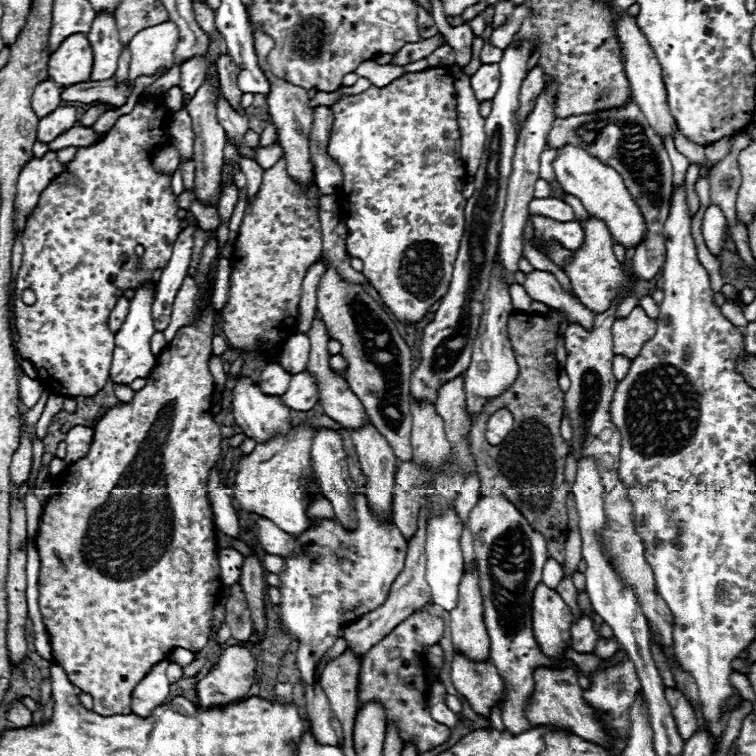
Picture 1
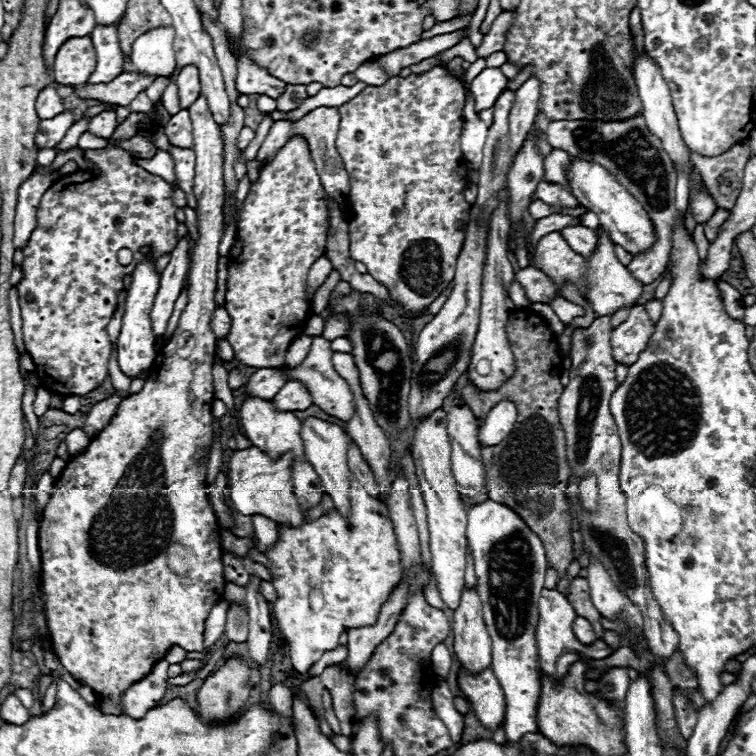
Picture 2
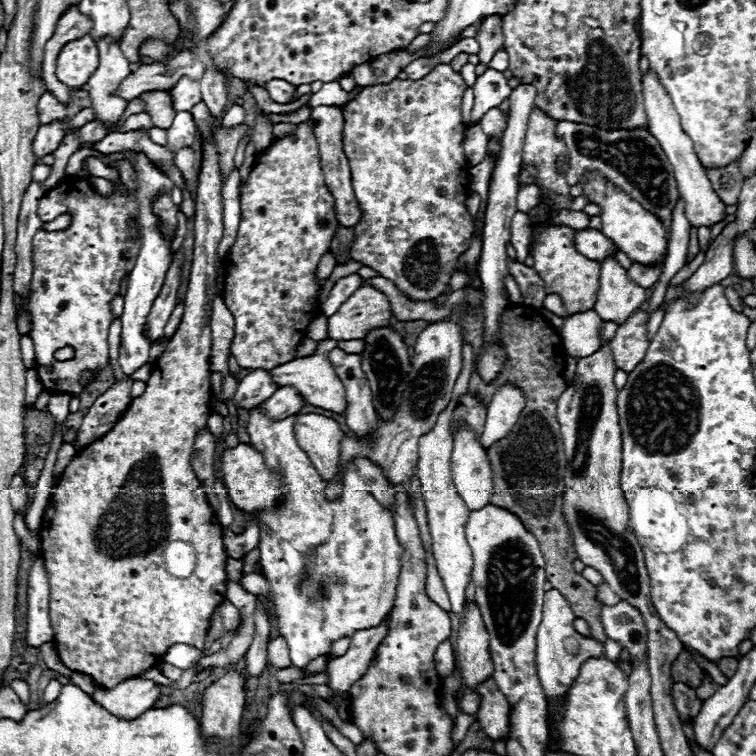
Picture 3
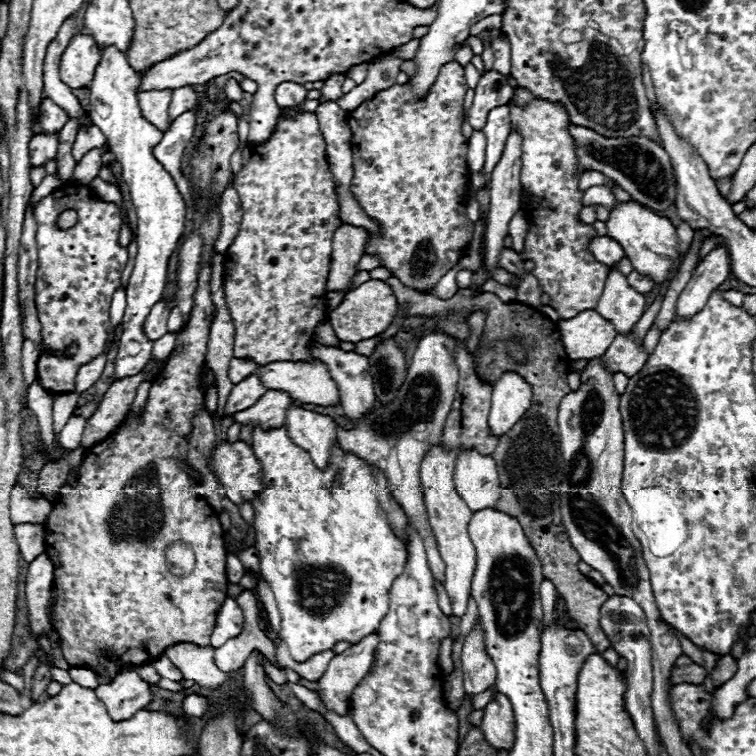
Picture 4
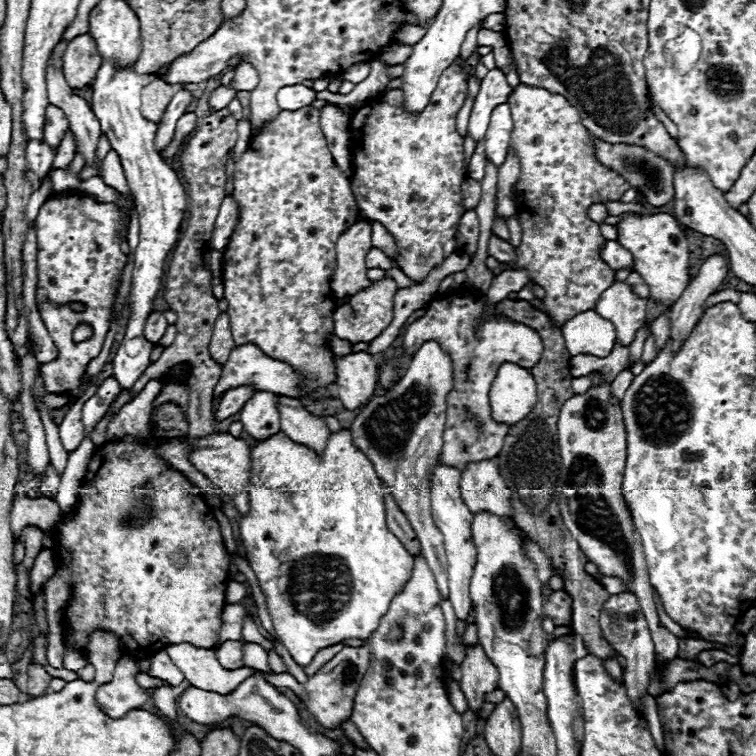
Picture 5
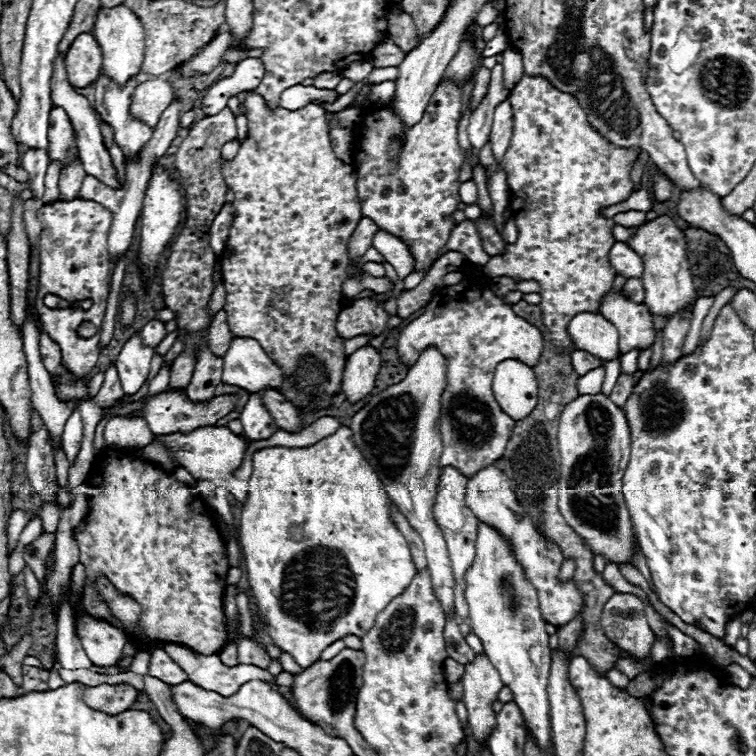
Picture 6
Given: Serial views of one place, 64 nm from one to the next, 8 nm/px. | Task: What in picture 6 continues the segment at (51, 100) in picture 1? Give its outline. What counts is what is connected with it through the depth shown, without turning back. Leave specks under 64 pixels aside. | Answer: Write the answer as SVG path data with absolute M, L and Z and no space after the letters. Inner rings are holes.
M54 108L50 112L48 140L50 140L50 160L52 162L58 160L58 162L62 162L62 168L66 168L74 160L80 160L72 122L62 108Z

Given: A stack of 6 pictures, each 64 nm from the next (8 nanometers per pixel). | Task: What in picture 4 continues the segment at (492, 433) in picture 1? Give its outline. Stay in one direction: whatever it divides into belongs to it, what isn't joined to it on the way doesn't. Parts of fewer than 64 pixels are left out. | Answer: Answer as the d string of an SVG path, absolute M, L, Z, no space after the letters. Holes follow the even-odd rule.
M504 372L494 384L488 424L496 436L506 434L532 406L532 386L518 372Z

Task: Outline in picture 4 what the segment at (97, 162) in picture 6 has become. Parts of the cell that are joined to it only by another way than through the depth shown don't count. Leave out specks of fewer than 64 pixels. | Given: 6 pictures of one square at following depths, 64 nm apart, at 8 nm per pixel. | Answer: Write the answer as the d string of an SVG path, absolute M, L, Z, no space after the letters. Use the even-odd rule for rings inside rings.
M70 16L62 24L58 36L50 42L48 52L46 52L46 60L44 60L44 96L52 98L52 102L56 102L60 108L64 108L70 118L80 118L82 120L80 128L84 128L84 126L92 126L94 122L88 116L88 112L82 108L78 98L72 94L72 88L60 80L60 72L58 72L62 52L74 36L76 36L76 16Z

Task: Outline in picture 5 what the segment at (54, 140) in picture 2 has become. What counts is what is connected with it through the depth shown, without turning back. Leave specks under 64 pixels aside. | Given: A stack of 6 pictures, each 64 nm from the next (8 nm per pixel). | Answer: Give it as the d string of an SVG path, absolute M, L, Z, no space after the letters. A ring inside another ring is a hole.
M28 142L26 158L28 158L28 170L34 172L38 182L42 184L42 180L46 178L50 166L52 166L52 160L54 160L50 146L46 142Z

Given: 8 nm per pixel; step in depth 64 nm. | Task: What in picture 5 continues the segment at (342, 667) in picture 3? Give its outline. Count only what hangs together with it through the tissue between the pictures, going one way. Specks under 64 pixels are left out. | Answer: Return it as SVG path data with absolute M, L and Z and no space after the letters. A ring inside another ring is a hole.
M346 646L344 650L340 650L330 662L326 662L316 674L308 676L304 690L306 690L306 700L304 706L306 710L324 726L330 730L340 730L342 722L348 720L352 716L352 708L354 708L354 698L356 698L356 690L360 686L362 676L368 670L368 662L370 662L370 652L368 646L360 646L360 648L350 648Z

